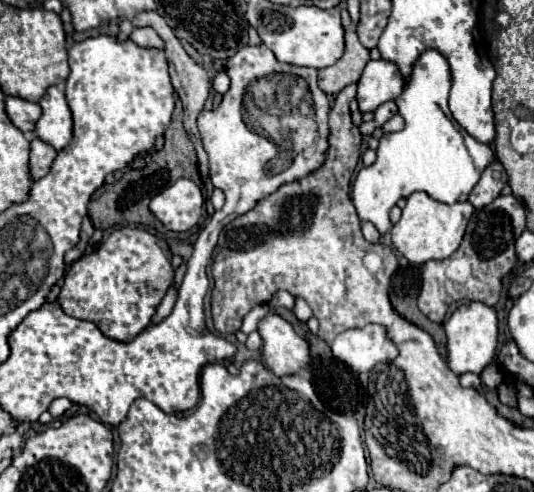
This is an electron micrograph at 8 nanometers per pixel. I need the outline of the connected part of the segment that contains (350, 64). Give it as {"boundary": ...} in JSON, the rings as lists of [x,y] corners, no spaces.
{"boundary":[[[348,28],[346,30],[346,52],[344,52],[344,56],[336,64],[320,70],[318,86],[326,94],[338,94],[348,84],[356,84],[360,80],[362,70],[364,70],[368,60],[370,60],[368,48],[364,48],[360,44],[356,30]]]}

